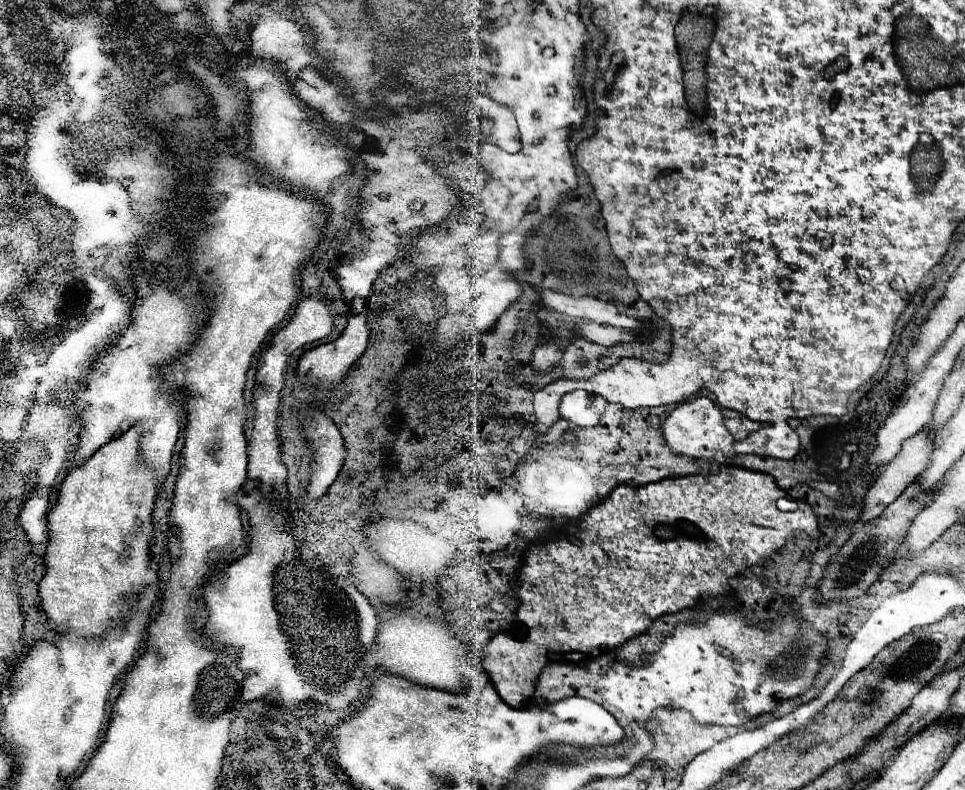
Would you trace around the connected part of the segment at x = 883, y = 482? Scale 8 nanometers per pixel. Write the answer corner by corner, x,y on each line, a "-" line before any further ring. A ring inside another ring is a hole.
925,427
917,435
909,437
897,457
887,465
887,469
875,481
875,501
865,501
865,513
859,521
867,523
875,519
901,491
913,483
931,463
933,435

